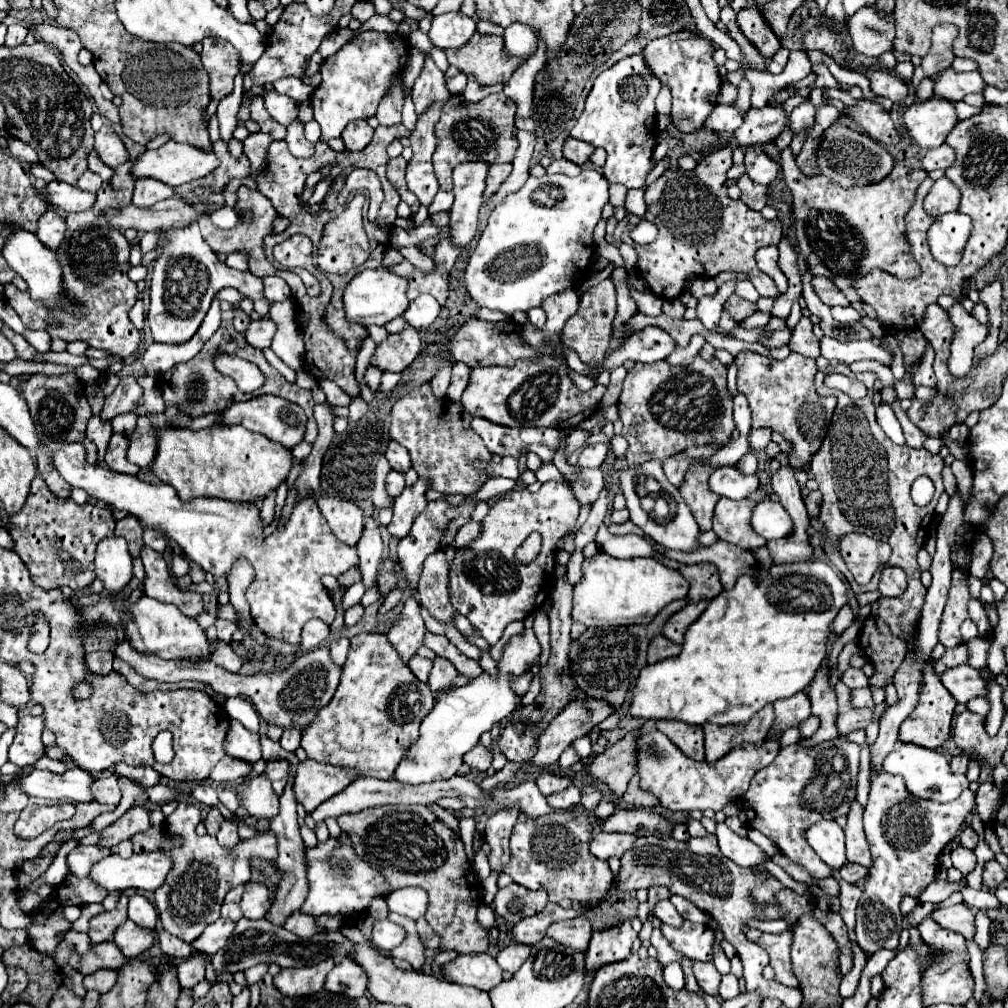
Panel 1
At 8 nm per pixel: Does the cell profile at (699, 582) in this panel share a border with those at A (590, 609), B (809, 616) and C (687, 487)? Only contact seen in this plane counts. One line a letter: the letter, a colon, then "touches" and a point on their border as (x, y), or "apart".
A: touches (686, 580)
B: touches (716, 595)
C: apart

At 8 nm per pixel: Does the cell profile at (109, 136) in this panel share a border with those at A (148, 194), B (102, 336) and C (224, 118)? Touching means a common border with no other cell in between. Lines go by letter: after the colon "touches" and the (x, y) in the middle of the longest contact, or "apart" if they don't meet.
A: apart
B: touches (121, 164)
C: apart

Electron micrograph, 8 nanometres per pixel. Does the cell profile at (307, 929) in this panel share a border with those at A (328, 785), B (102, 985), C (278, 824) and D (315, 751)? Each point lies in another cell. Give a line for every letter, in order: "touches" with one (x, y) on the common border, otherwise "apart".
A: apart
B: apart
C: touches (289, 916)
D: apart

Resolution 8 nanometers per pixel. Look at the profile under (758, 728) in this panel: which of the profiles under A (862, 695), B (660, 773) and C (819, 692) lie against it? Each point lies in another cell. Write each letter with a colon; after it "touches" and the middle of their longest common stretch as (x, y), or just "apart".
A: apart
B: touches (736, 748)
C: apart

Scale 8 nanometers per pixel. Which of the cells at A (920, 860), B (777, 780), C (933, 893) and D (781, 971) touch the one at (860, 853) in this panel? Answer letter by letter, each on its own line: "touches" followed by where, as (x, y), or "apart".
A: touches (866, 839)
B: touches (850, 807)
C: apart
D: apart

